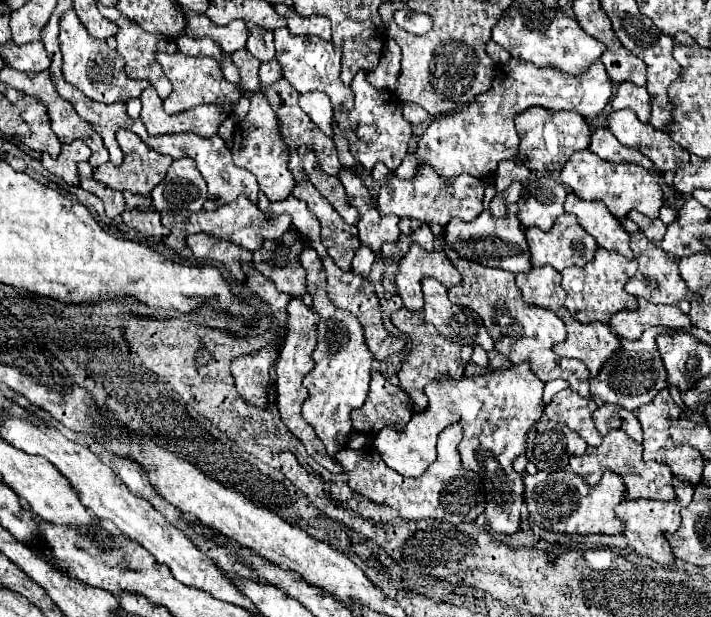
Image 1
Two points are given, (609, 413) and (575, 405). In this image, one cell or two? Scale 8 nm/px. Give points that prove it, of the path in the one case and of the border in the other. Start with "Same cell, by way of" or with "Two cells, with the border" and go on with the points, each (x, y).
Two cells, with the border (599, 404), (597, 410), (593, 412), (592, 419), (595, 423), (595, 426), (597, 427), (597, 430), (604, 437)

